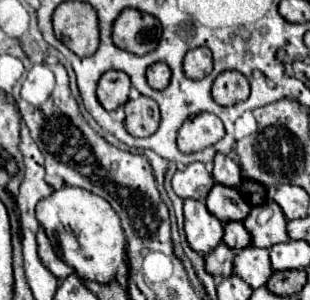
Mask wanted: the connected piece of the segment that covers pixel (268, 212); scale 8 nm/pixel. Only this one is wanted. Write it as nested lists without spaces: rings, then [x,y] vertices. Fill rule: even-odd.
[[[276,202],[254,206],[242,224],[250,232],[252,244],[258,248],[272,248],[274,244],[288,242],[288,220],[284,212],[280,212],[280,206]]]

